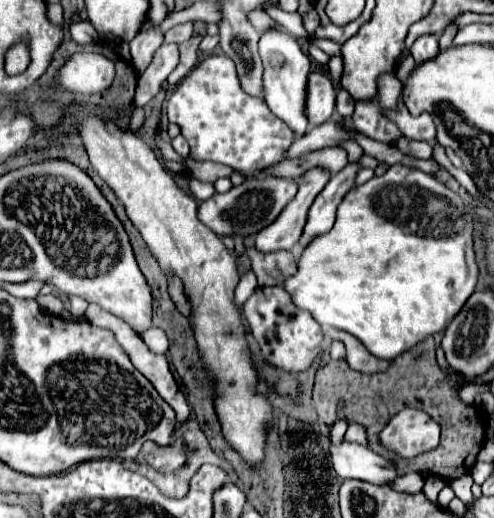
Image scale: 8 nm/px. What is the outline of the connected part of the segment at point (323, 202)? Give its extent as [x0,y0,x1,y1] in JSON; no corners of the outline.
[299,155,379,249]

